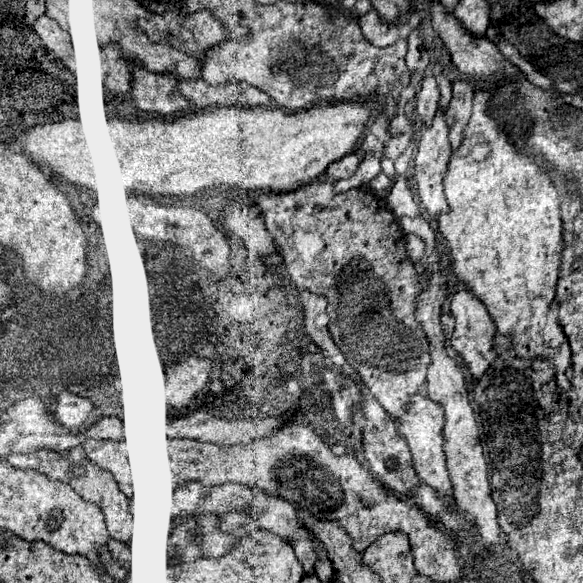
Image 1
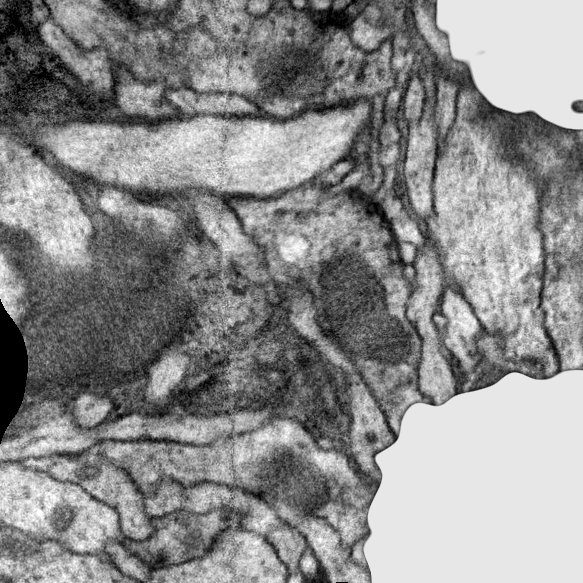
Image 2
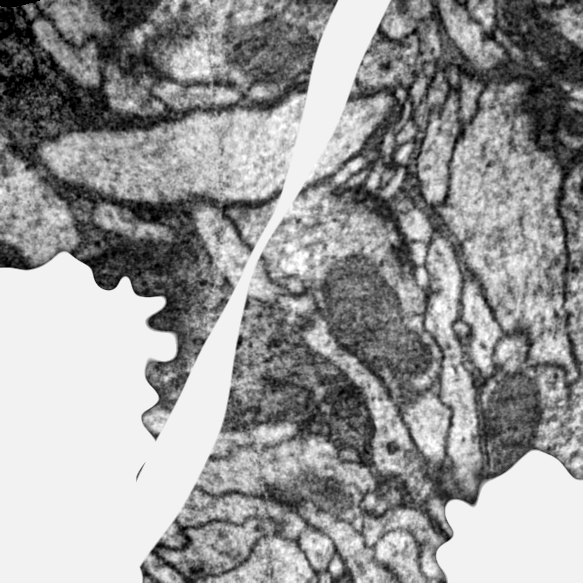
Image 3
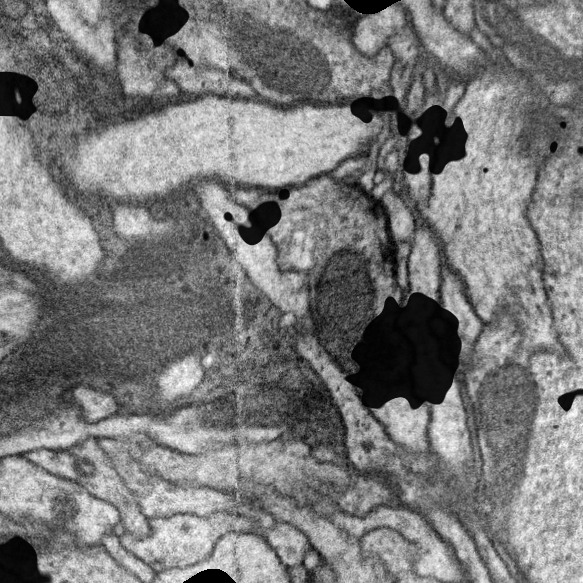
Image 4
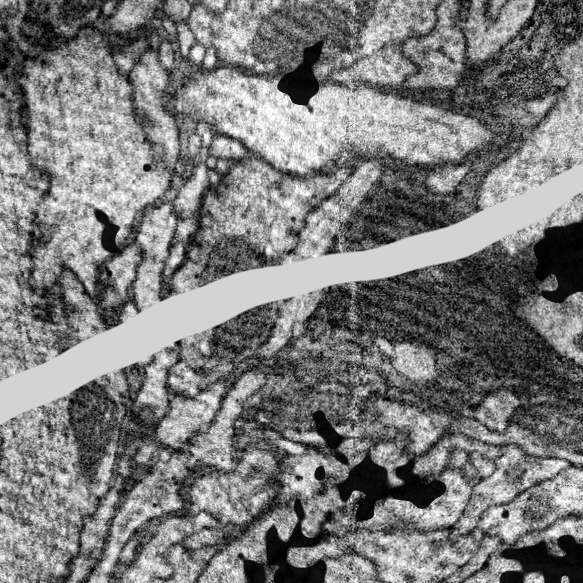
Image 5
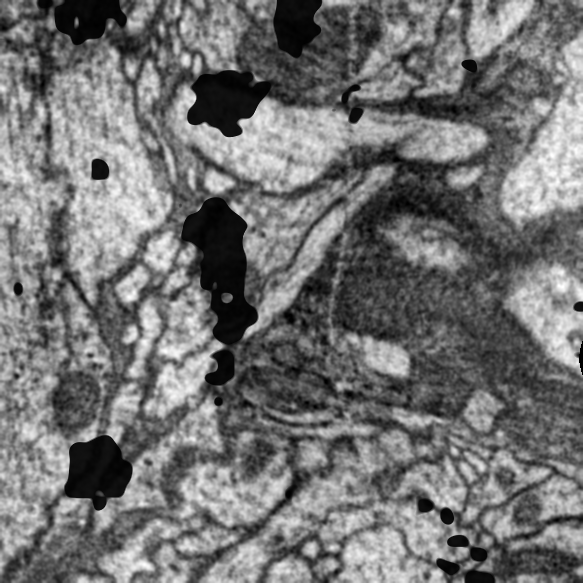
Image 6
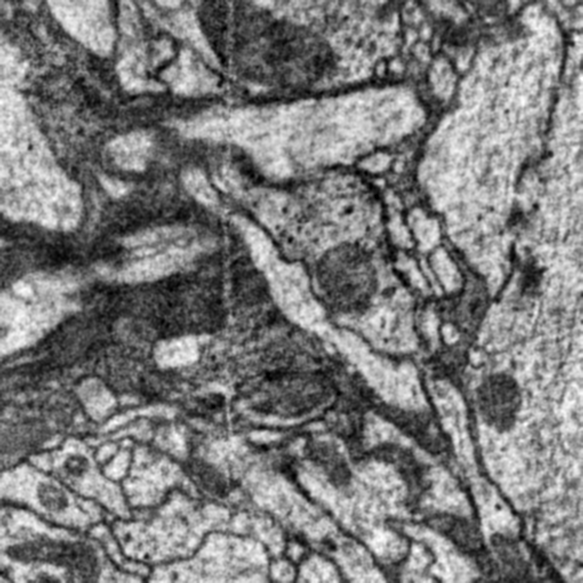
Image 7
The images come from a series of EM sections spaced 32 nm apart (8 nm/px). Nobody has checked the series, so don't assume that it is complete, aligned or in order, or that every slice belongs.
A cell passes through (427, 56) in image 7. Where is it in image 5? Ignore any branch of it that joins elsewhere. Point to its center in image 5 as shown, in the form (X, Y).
(166, 54)

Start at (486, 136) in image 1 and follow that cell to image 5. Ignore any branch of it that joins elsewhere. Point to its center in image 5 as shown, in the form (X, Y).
(80, 140)

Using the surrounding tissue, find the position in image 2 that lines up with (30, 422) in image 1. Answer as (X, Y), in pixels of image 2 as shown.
(44, 426)

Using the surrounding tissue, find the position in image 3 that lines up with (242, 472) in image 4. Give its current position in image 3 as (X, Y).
(266, 472)

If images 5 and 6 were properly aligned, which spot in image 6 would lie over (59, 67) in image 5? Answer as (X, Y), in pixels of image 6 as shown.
(82, 84)

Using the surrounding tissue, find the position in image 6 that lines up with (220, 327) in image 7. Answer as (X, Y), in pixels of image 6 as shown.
(337, 325)

